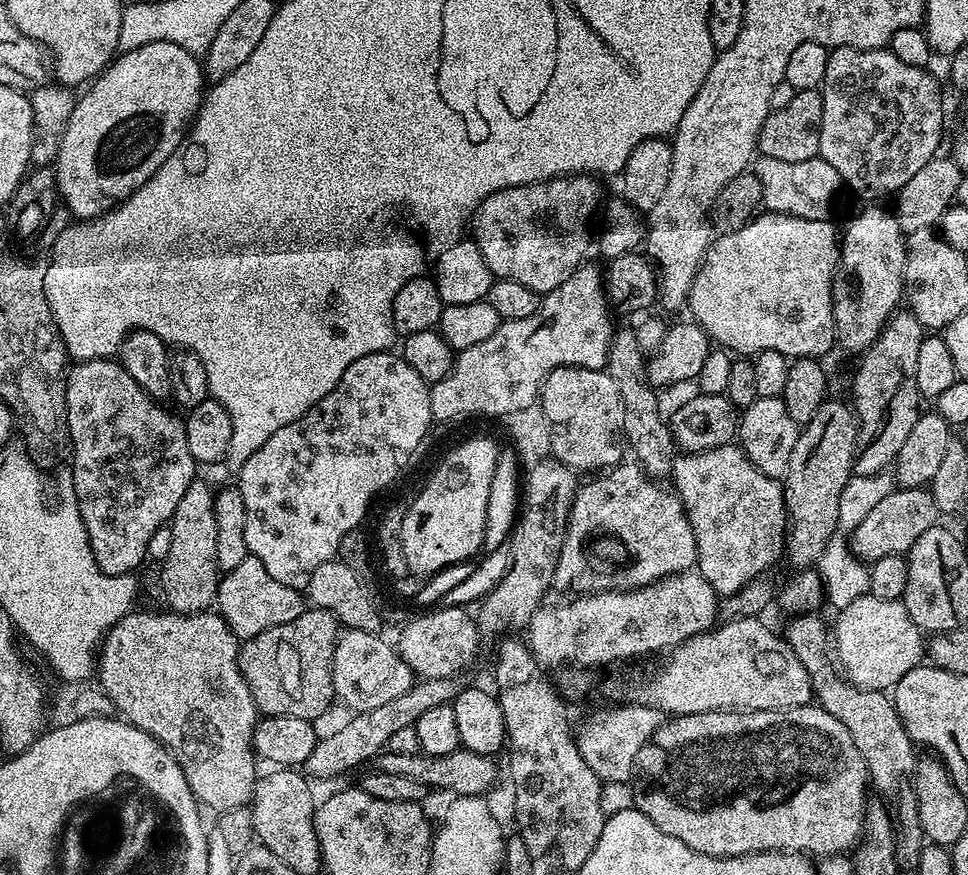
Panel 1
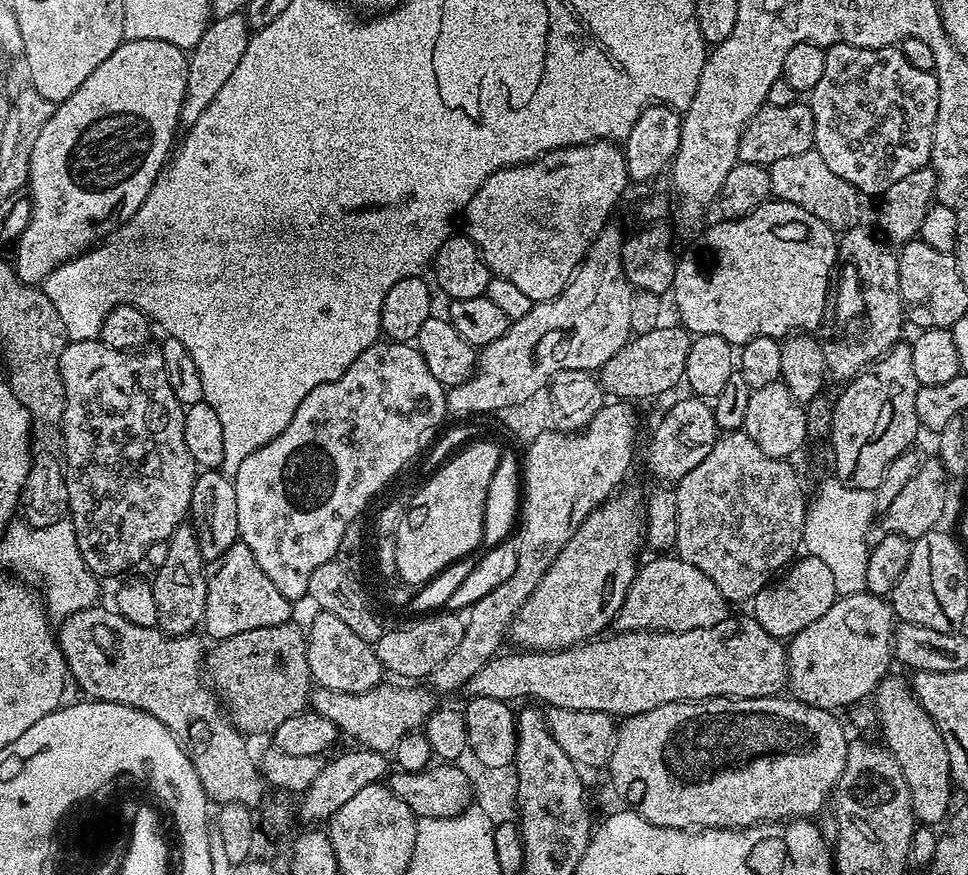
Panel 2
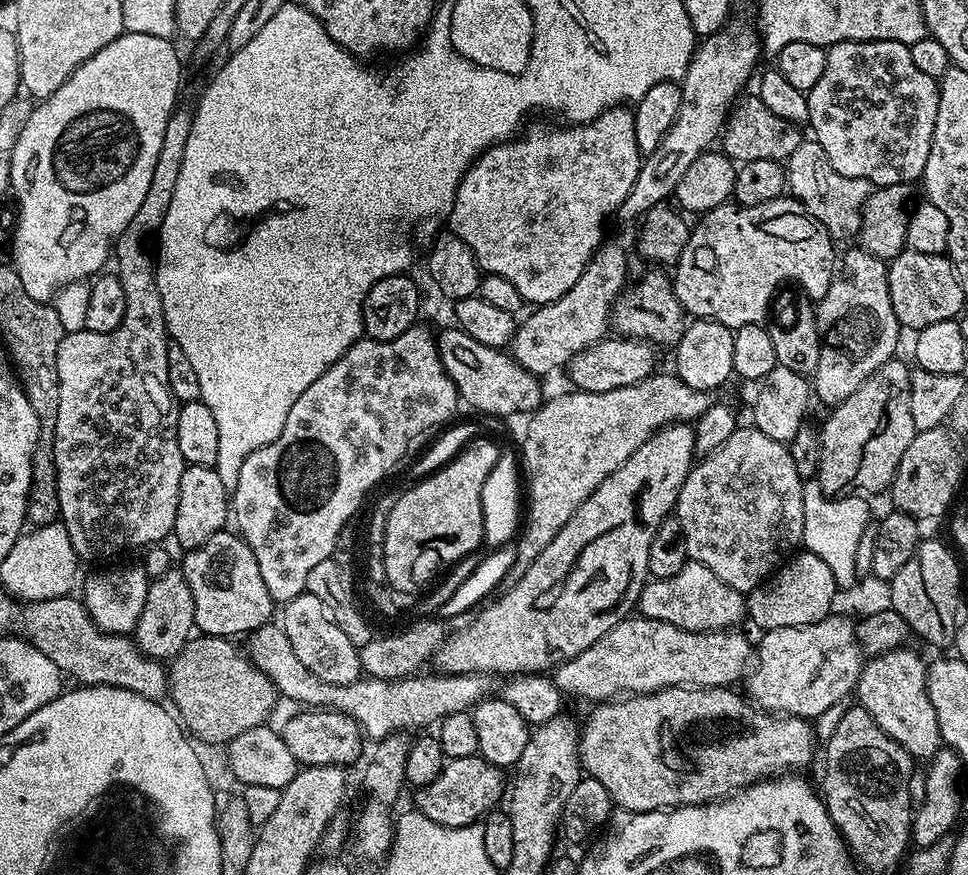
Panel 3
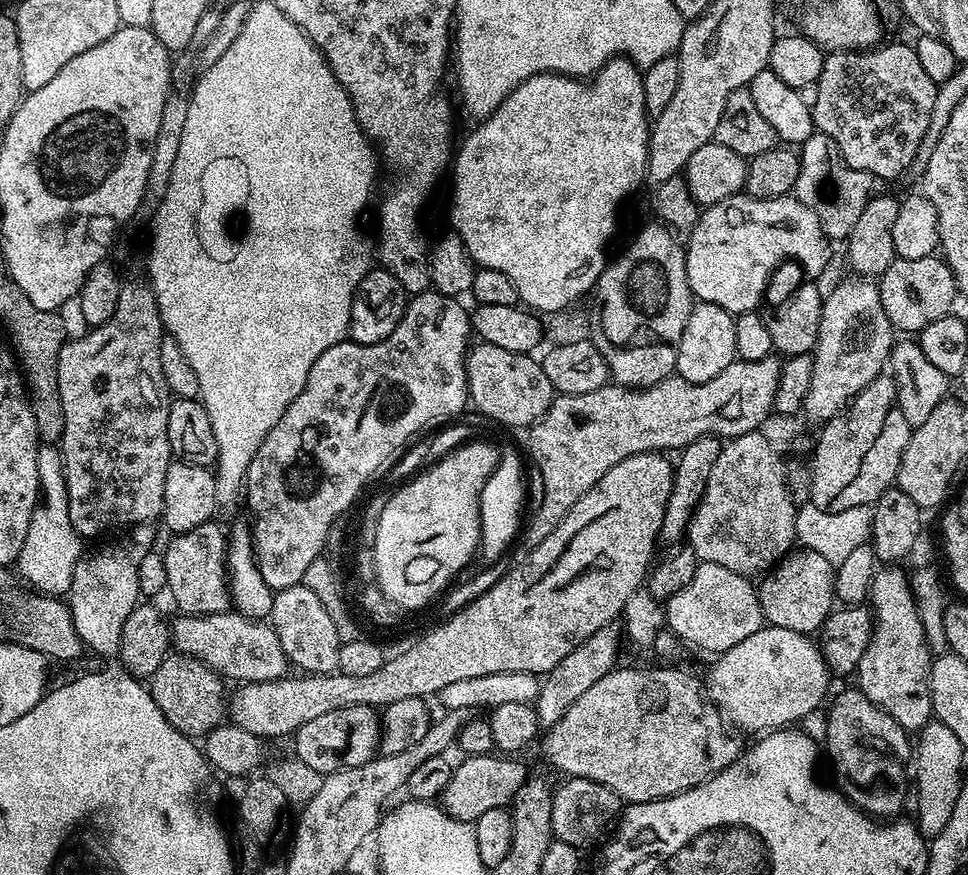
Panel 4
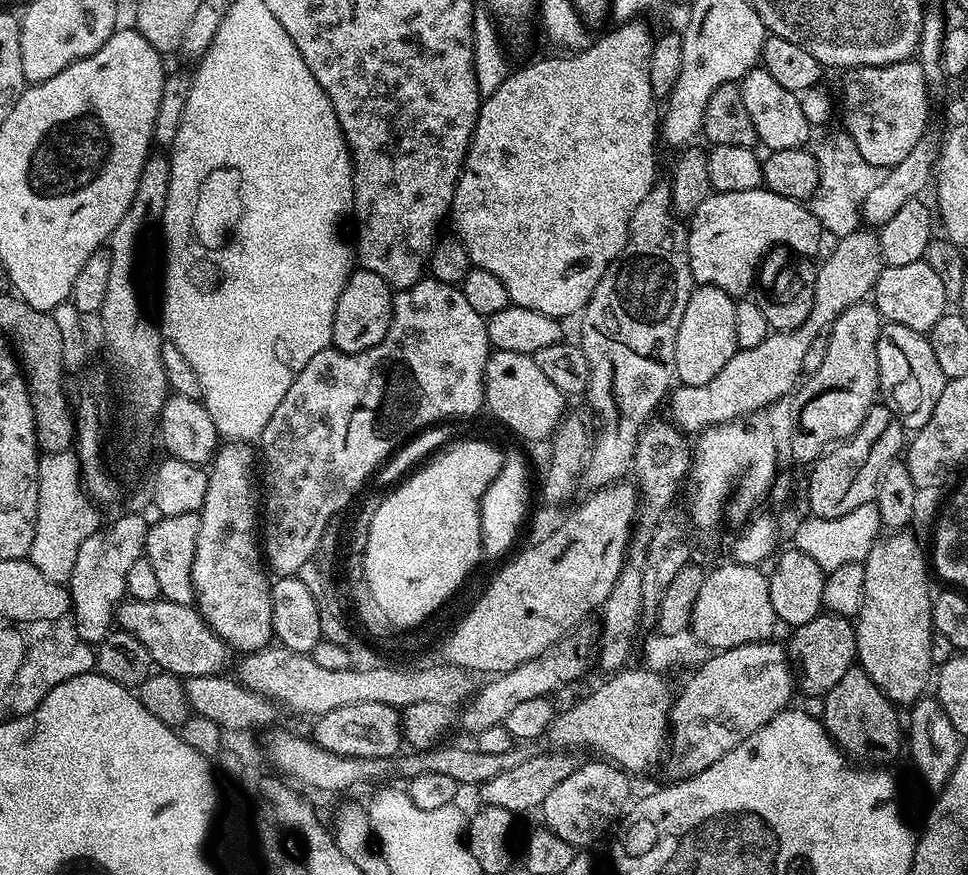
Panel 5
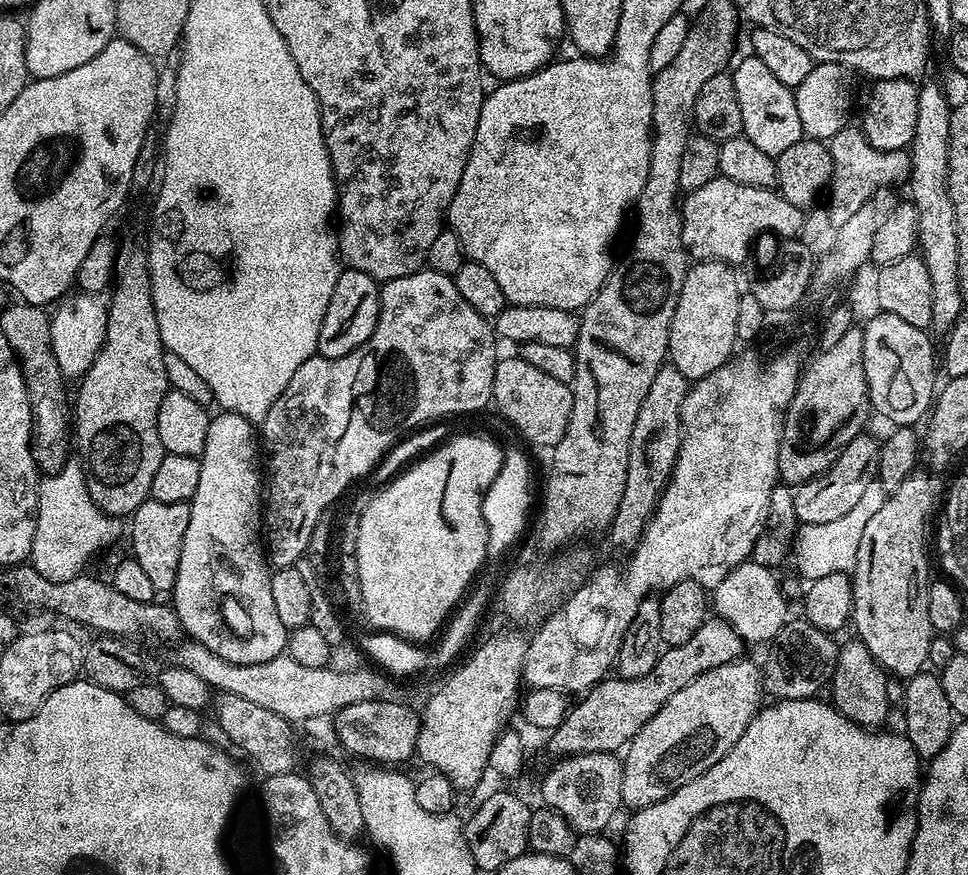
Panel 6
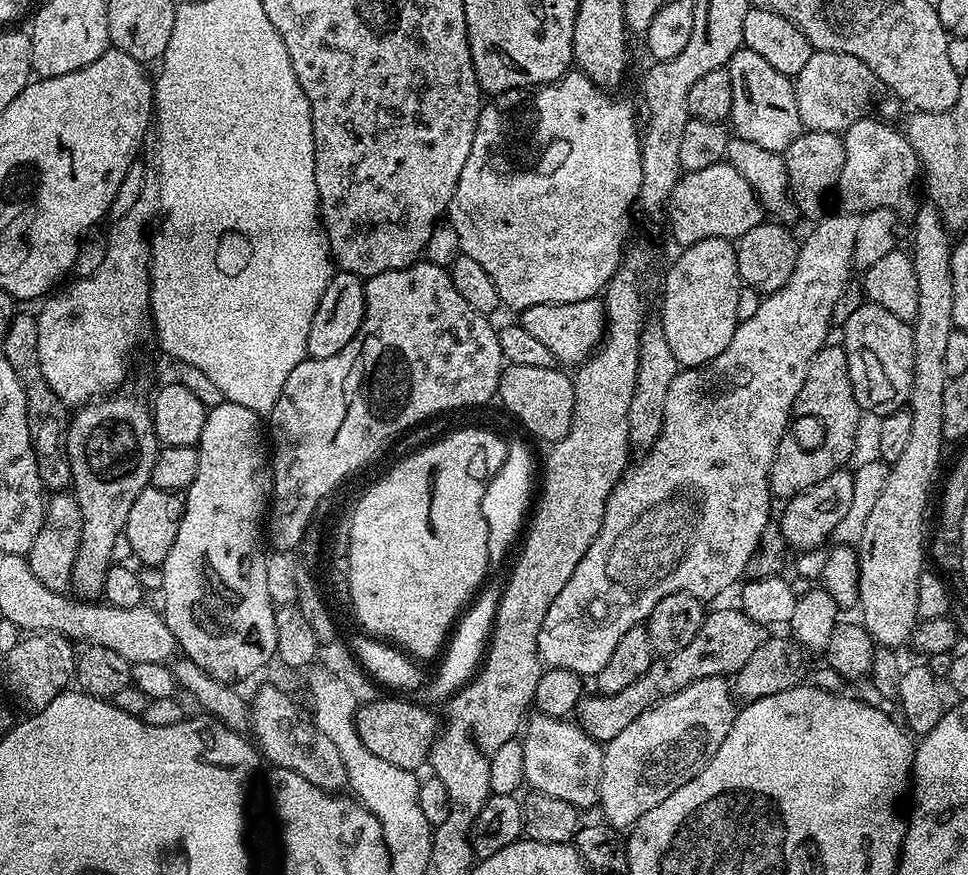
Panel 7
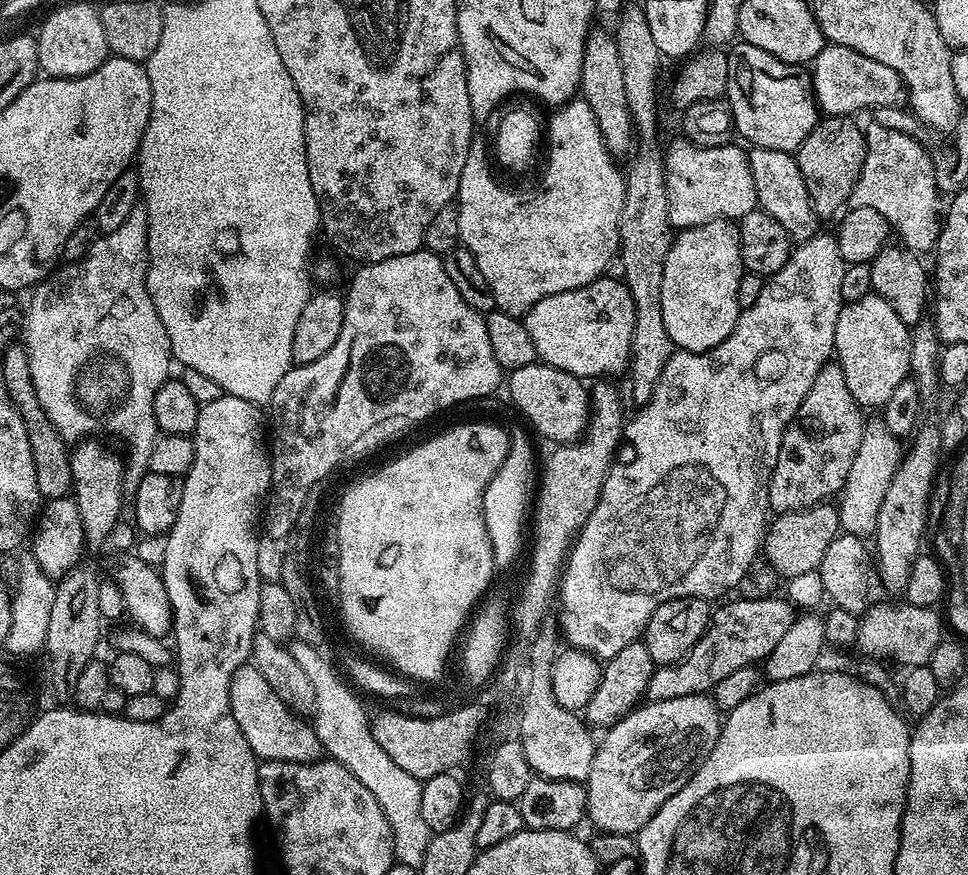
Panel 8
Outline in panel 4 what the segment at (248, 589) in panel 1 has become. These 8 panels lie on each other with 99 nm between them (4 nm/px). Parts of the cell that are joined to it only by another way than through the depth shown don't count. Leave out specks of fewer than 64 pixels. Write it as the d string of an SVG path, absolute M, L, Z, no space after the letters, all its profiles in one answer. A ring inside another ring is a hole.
M216 522L194 526L171 537L162 555L166 562L167 595L172 595L179 611L193 616L209 616L212 612L226 612L230 608L230 589L226 575L228 542L226 532Z

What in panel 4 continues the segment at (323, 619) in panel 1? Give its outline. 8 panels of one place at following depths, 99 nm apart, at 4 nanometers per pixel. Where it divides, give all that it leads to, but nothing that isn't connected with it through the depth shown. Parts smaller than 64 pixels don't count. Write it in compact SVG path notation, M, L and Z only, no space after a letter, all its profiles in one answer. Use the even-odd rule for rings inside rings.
M177 652L169 654L163 660L161 666L150 677L148 682L151 697L154 698L158 710L162 710L166 722L170 722L170 726L174 726L174 730L178 730L183 736L189 738L203 738L207 736L210 730L217 728L225 719L226 692L224 696L224 687L226 687L225 681L212 668L208 668L193 656L186 656Z

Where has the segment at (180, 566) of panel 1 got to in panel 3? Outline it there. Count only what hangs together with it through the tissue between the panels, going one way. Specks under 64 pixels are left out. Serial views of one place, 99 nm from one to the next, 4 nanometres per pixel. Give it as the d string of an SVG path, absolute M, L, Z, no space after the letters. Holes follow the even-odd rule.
M169 570L166 574L155 577L149 583L146 604L134 631L136 648L152 660L171 662L188 640L192 639L195 628L194 594L190 594L190 586L184 581L183 571Z

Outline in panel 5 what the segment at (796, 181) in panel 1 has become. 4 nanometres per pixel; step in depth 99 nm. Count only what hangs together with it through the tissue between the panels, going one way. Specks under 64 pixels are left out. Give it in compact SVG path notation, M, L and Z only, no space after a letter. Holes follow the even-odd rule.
M837 130L837 132L830 133L829 136L822 137L820 145L814 148L814 155L818 162L818 186L810 201L814 218L818 218L821 229L827 235L829 232L832 238L839 238L857 231L858 224L855 224L852 219L855 216L857 219L858 213L864 207L866 194L870 194L870 190L874 190L874 186L878 186L878 182L882 182L886 178L888 169L870 166L870 162L866 162L866 158L862 158L862 154L858 154L858 146L854 146L854 138L850 138L843 130Z

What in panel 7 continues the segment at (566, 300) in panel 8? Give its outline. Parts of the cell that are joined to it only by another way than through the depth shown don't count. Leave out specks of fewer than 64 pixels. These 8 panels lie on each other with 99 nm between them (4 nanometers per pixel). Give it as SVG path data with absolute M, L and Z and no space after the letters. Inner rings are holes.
M599 299L565 304L539 304L519 313L518 323L538 342L550 350L553 361L560 366L579 366L600 347L606 335L606 308Z

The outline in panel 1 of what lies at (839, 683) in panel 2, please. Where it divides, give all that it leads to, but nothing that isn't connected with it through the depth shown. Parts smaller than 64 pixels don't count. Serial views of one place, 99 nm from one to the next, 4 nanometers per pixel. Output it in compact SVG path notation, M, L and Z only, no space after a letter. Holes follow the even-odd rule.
M865 595L839 609L838 616L836 628L834 624L834 656L840 659L844 667L843 675L860 688L869 688L875 692L891 690L911 668L921 667L926 656L926 636L910 618L903 599L887 600Z

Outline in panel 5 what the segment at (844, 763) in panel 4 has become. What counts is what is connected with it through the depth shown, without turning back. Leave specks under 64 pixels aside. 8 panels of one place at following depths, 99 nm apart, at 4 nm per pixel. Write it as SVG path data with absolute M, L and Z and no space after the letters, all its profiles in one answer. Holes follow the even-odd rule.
M854 666L848 670L834 689L823 697L822 704L824 704L824 716L822 715L824 728L849 761L860 766L888 766L888 763L899 754L900 746L902 750L902 722L900 726L900 716L896 713L899 712L897 705L893 704L879 686L865 674L863 668Z

